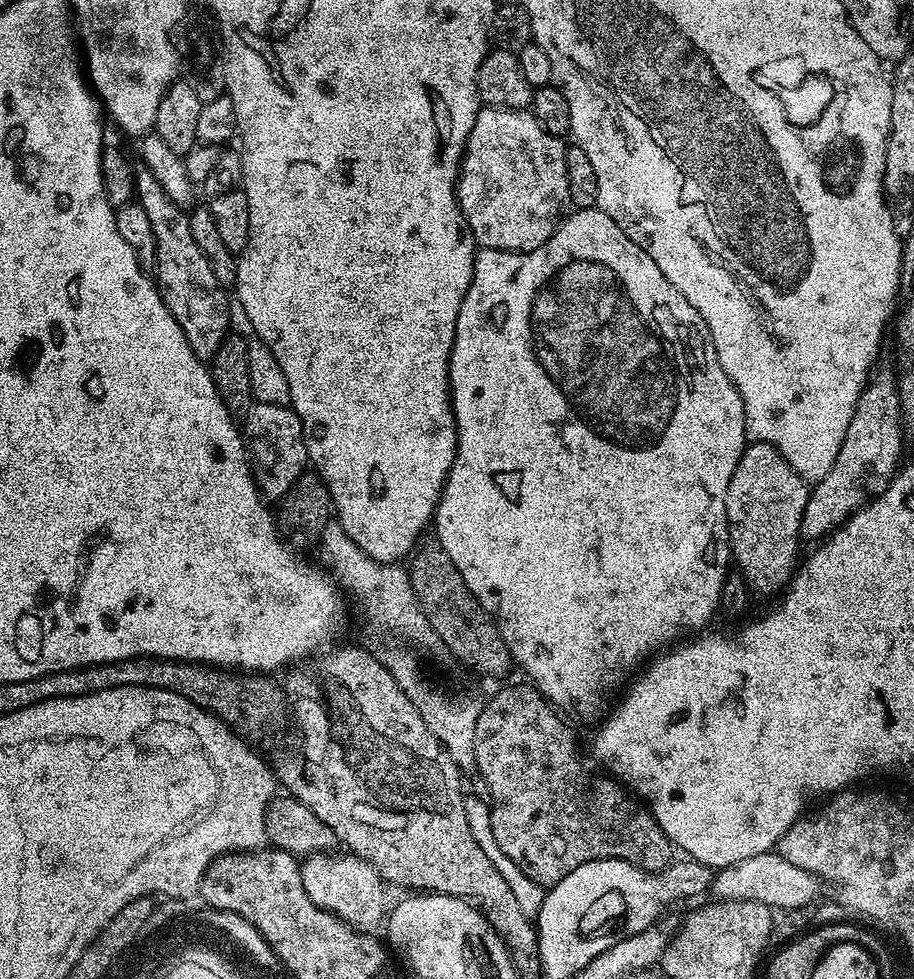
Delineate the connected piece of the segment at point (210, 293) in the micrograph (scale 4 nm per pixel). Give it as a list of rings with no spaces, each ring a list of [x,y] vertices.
[[[141,167],[136,173],[135,199],[146,210],[150,218],[150,226],[154,230],[156,243],[156,266],[154,280],[160,290],[164,304],[174,314],[178,326],[186,334],[186,342],[190,342],[190,350],[199,360],[211,362],[214,354],[218,354],[218,346],[222,346],[225,336],[229,335],[228,319],[232,312],[228,309],[228,296],[225,285],[218,282],[212,269],[212,263],[204,261],[191,233],[189,213],[181,205],[175,204],[162,190],[162,182],[154,178],[147,167]]]

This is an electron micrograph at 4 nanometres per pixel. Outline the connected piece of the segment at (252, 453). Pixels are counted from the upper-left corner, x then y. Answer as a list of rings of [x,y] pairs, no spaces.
[[[253,403],[252,409],[243,417],[242,432],[246,437],[252,477],[256,479],[260,495],[268,502],[283,500],[310,464],[304,441],[304,423],[291,406]]]

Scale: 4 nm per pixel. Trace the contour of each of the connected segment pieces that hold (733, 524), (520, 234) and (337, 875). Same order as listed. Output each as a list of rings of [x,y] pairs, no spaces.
[[[752,442],[745,447],[742,458],[738,458],[738,466],[734,466],[734,474],[730,474],[730,486],[726,486],[728,546],[735,567],[743,574],[746,585],[755,595],[779,593],[791,581],[798,562],[796,552],[802,545],[800,527],[809,491],[809,481],[797,474],[774,446]]]
[[[481,107],[480,113],[474,118],[474,126],[468,135],[464,154],[460,157],[460,176],[456,180],[456,203],[460,205],[472,239],[480,248],[493,248],[503,252],[529,252],[530,250],[538,250],[538,246],[542,246],[556,233],[557,228],[560,227],[560,221],[572,208],[570,186],[566,182],[566,144],[564,143],[565,141],[561,137],[547,132],[538,122],[538,118],[532,116],[531,111],[518,108]]]
[[[336,850],[312,852],[311,855],[303,857],[300,877],[302,886],[306,886],[306,894],[310,894],[312,901],[340,916],[346,923],[361,930],[372,930],[379,922],[380,915],[381,920],[385,915],[383,906],[376,904],[375,898],[372,897],[380,892],[380,873],[370,861],[363,860],[361,856],[347,850],[332,851]]]

